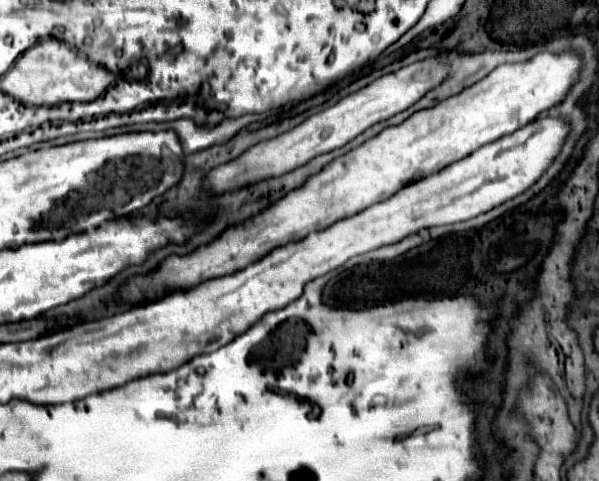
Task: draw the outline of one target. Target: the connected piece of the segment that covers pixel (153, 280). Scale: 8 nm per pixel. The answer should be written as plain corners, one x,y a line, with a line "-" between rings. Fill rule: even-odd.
575,49
559,53
541,51
527,61
499,65
485,79
467,87
459,95
441,101
433,109
413,113
401,125
387,127
361,147
337,157
329,167
325,167
325,171
313,175
305,187
299,187
285,195
285,199
275,201
261,215
245,221
245,225
229,227
211,245
199,247
187,257
171,255
153,275
129,279
129,283
119,291
119,297
129,301
155,299
163,297
163,291
169,287
189,289
205,279
231,275
233,271
241,271
249,263
265,257
275,247
303,239
307,233
325,229
339,219
357,215
377,201
389,199
411,181
441,171
475,149
525,127
543,111
563,103
571,87
579,83
581,69
583,57

